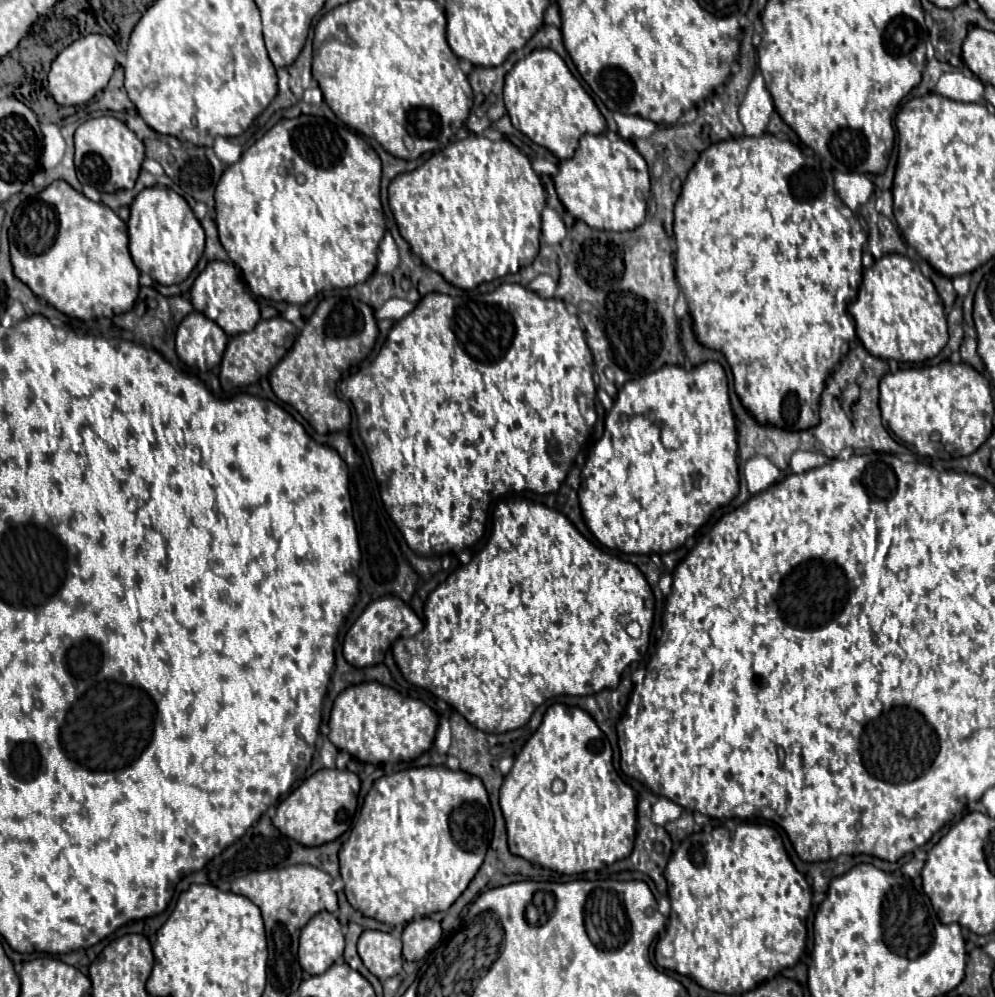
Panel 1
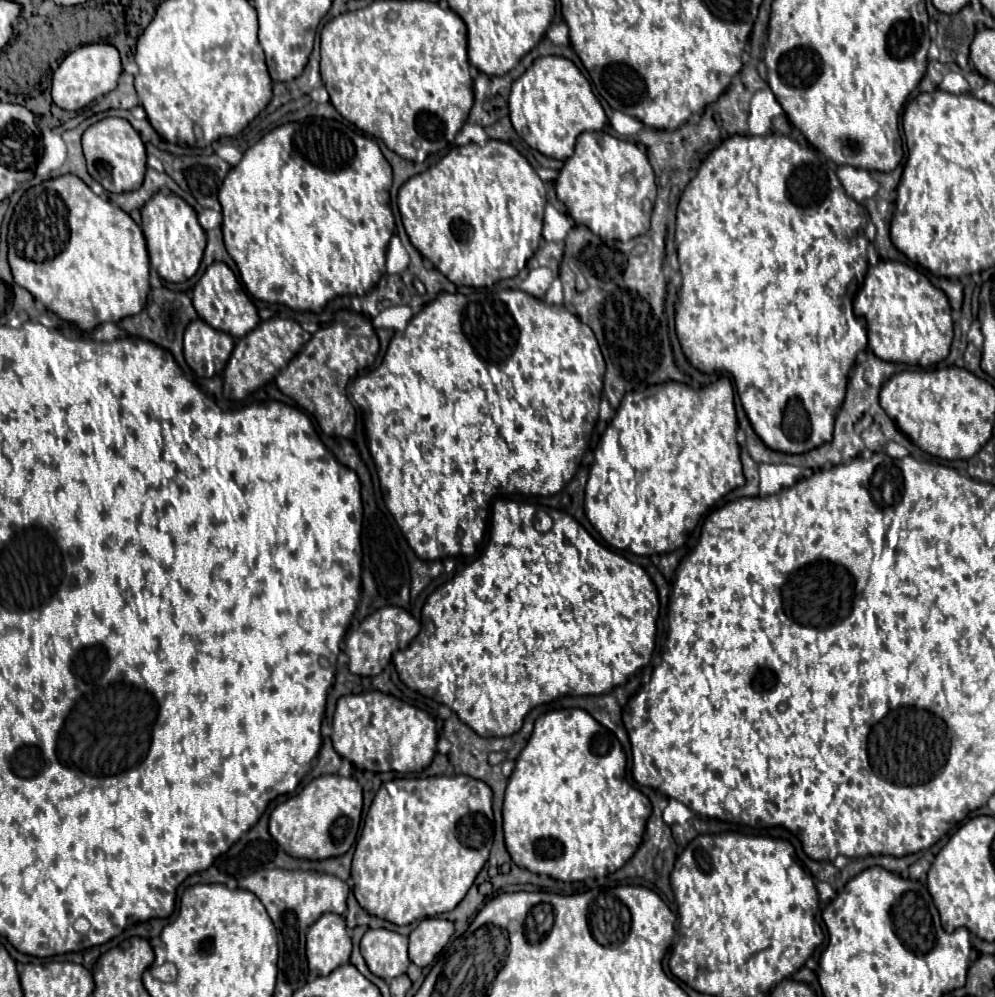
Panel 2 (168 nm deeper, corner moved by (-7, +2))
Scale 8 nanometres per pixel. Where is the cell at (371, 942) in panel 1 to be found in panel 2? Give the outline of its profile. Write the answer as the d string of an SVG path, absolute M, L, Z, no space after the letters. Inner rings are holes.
M368 929L362 937L360 951L368 969L386 981L404 975L410 965L408 939L388 929Z

